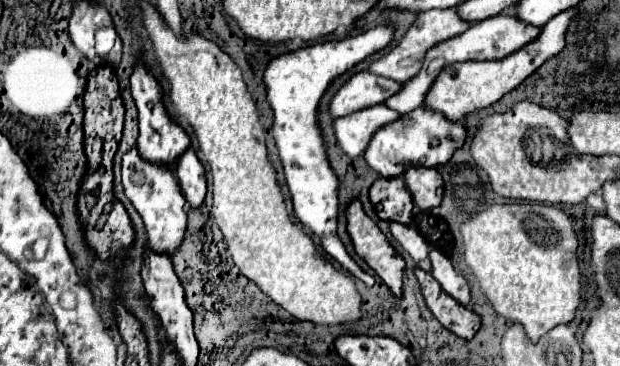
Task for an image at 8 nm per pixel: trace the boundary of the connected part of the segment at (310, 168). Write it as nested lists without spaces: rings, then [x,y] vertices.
[[[379,25],[361,35],[347,37],[341,41],[317,43],[295,53],[287,53],[269,61],[263,81],[267,85],[267,99],[275,111],[273,135],[277,141],[277,149],[283,161],[287,185],[293,197],[293,209],[297,219],[321,237],[323,249],[351,275],[361,279],[367,287],[373,287],[375,279],[365,273],[347,253],[345,245],[337,237],[337,213],[339,213],[339,179],[329,165],[323,131],[317,123],[317,109],[323,93],[329,85],[343,73],[347,73],[353,65],[365,61],[373,53],[385,49],[393,41],[395,25]]]

